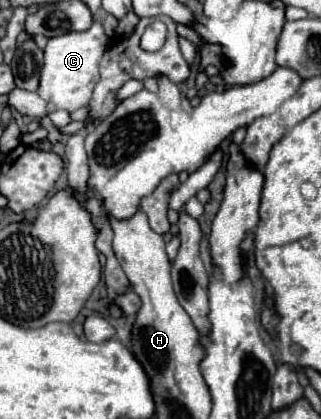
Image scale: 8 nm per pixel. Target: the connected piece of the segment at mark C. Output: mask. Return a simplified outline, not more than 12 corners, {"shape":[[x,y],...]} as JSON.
{"shape":[[100,22],[50,38],[38,94],[48,112],[90,102],[108,36]]}

